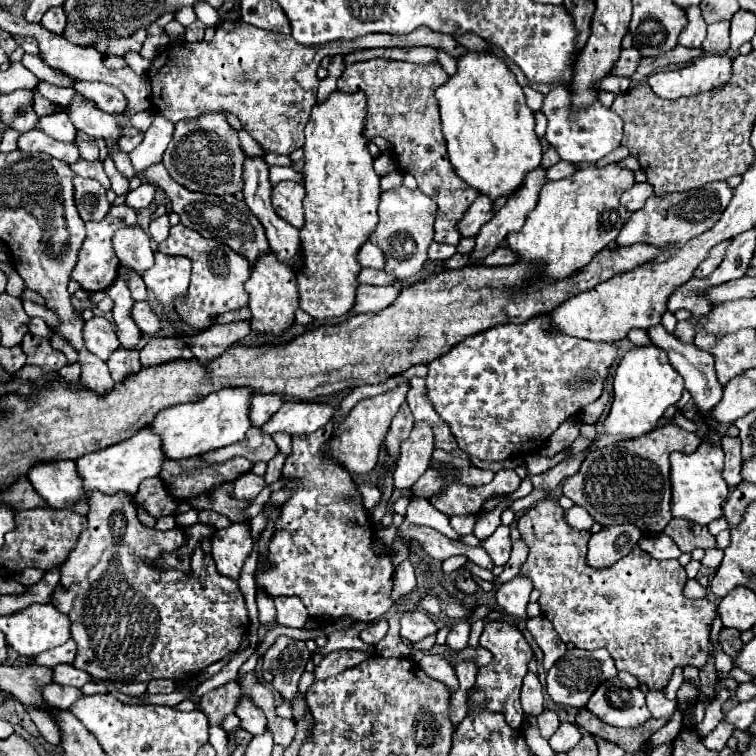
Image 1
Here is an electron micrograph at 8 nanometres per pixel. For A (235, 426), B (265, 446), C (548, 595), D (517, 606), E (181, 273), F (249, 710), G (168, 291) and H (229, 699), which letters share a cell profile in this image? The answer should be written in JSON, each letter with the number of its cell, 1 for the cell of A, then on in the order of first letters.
{"A":1,"B":2,"C":3,"D":4,"E":5,"F":6,"G":5,"H":7}

